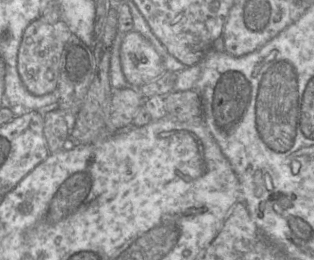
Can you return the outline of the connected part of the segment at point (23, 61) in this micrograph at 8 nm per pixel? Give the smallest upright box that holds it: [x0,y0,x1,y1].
[17,19,72,96]

